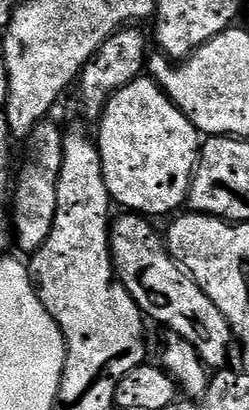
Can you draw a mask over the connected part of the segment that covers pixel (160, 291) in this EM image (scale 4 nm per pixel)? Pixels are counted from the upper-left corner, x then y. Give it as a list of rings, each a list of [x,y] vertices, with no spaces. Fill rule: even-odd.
[[[131,211],[111,222],[110,244],[112,246],[112,264],[116,267],[118,280],[124,284],[128,294],[138,303],[145,318],[164,325],[165,330],[172,330],[184,337],[197,351],[197,355],[209,370],[219,371],[229,364],[228,348],[233,348],[232,328],[226,323],[222,311],[206,299],[202,287],[194,283],[180,264],[168,254],[168,247],[163,236],[156,234],[156,229],[147,216]]]

